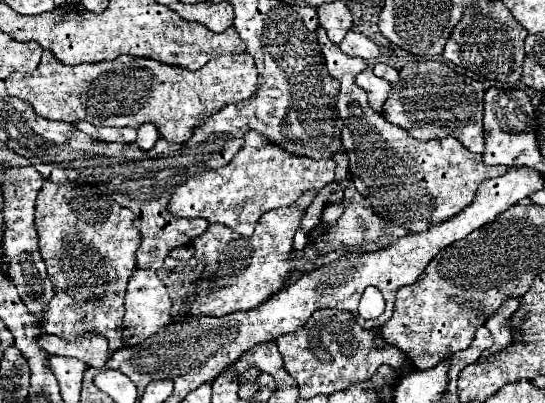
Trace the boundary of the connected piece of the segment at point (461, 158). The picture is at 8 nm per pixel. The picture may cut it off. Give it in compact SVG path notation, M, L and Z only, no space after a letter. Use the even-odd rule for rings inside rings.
M318 29L318 43L322 47L322 55L326 59L326 67L332 77L340 81L340 95L338 95L338 113L346 127L342 127L342 143L349 155L349 170L352 173L354 187L358 193L366 199L366 203L374 209L374 213L382 213L390 225L400 227L402 231L418 232L426 231L432 223L438 225L442 221L448 221L450 217L458 215L476 195L476 189L480 181L502 176L508 171L504 165L484 165L482 155L466 151L466 147L458 145L454 137L446 139L434 139L434 141L416 141L408 135L408 131L394 127L384 121L380 113L376 113L366 99L366 91L360 89L354 79L356 75L366 69L366 61L360 57L348 57L340 51L338 45L334 45L324 29ZM390 177L394 177L394 187L390 193L384 193L384 187L390 183ZM380 193L384 193L384 205L380 209L378 199ZM430 197L430 201L438 203L424 203L424 199Z

